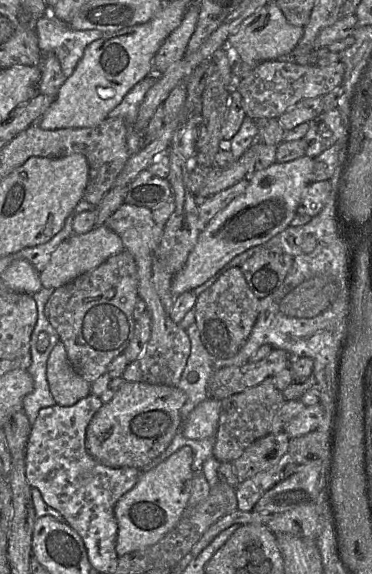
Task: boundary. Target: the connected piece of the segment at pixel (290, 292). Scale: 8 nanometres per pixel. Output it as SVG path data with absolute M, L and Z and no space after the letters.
M331 190L323 209L310 222L302 226L288 226L264 244L252 247L235 256L222 269L221 274L233 267L240 267L246 260L262 249L281 248L293 256L293 264L282 284L268 296L259 299L257 320L250 335L240 350L227 359L211 355L200 338L196 322L187 329L190 339L190 355L178 383L185 392L186 401L181 408L181 418L202 401L209 398L207 384L209 378L225 366L240 366L264 344L274 349L282 349L292 356L309 357L313 360L315 386L320 391L319 404L325 411L333 413L331 435L336 411L338 370L341 352L348 332L350 313L350 281L348 257L350 247L347 237L342 237L336 229L338 216L335 190Z

